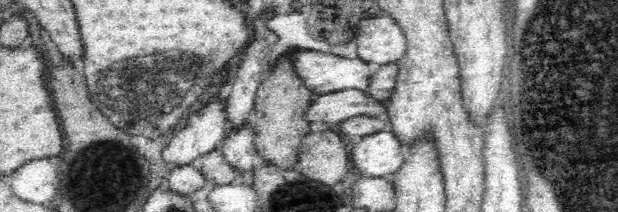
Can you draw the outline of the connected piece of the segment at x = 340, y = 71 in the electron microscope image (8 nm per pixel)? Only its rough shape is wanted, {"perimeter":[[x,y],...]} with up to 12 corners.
{"perimeter":[[330,52],[284,55],[313,96],[366,90],[370,65]]}

